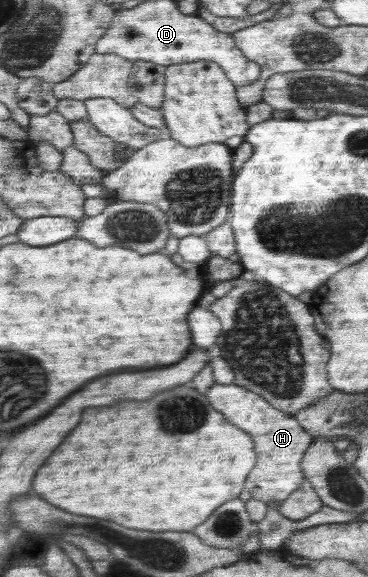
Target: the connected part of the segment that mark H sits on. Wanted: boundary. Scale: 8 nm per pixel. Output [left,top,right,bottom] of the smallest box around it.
[204,383,313,503]

